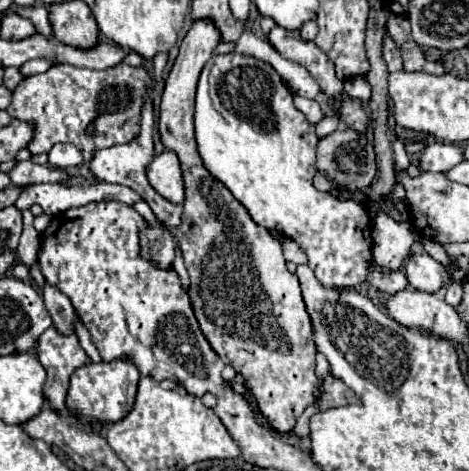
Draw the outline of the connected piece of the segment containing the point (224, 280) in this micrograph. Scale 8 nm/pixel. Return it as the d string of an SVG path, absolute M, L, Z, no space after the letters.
M192 21L162 93L160 137L164 147L178 155L186 183L184 215L176 227L176 241L190 275L188 295L204 337L222 361L244 377L244 385L256 397L258 411L268 425L280 433L290 433L308 405L318 403L318 409L332 409L360 401L338 377L328 373L322 381L314 373L314 327L302 301L298 277L286 269L280 243L268 229L250 219L246 207L210 175L198 153L194 139L196 83L220 41L214 21Z

